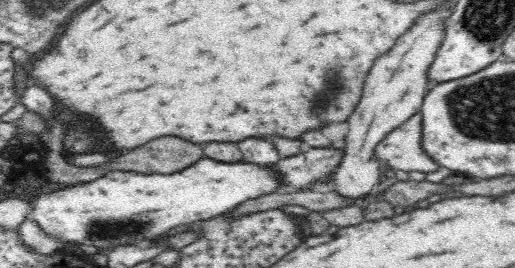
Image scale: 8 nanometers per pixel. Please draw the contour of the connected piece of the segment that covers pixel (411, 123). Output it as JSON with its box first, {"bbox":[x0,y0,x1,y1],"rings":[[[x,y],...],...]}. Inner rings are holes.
{"bbox":[373,113,438,173],"rings":[[[414,113],[408,121],[388,133],[373,149],[373,156],[382,163],[386,163],[393,170],[423,171],[430,173],[438,169],[436,163],[428,159],[428,155],[421,148],[422,117]]]}

